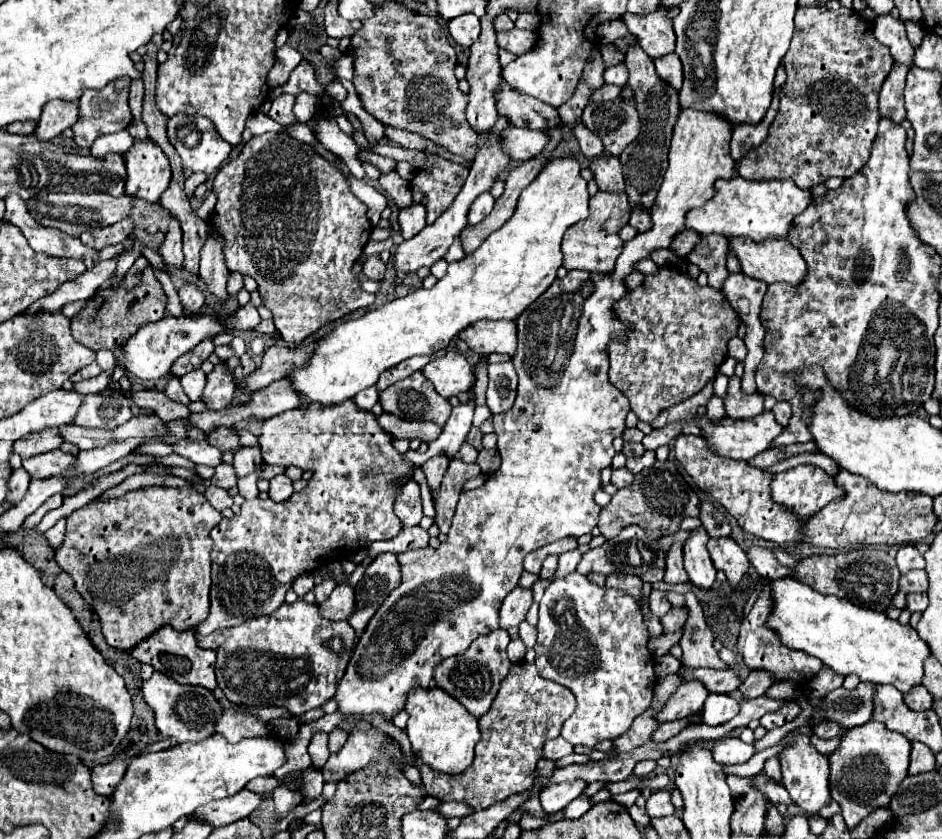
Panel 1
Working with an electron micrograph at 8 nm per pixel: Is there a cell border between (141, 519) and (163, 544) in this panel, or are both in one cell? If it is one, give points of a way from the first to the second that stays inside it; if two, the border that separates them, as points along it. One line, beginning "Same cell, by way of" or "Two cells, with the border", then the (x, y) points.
Same cell, by way of (156, 536)

